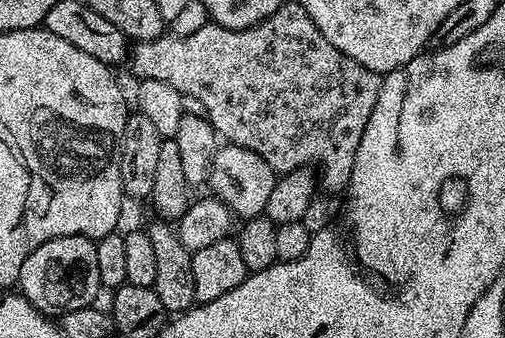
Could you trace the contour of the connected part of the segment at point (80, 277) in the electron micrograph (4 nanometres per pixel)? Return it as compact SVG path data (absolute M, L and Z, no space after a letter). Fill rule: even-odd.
M73 234L53 238L37 246L28 260L24 260L18 273L17 285L22 297L50 316L61 316L76 308L95 305L94 297L100 291L102 281L100 268L96 265L94 243L95 239Z

